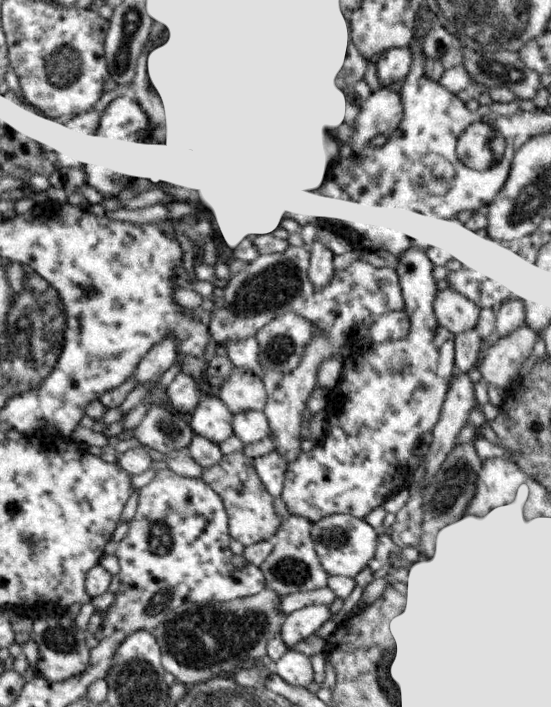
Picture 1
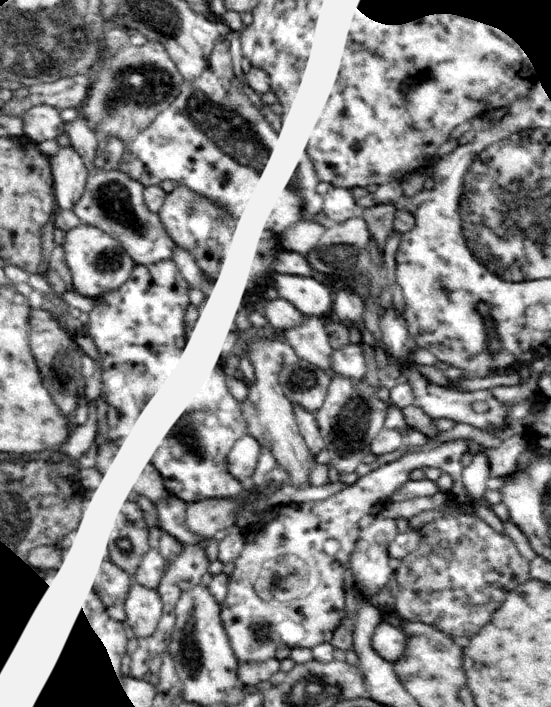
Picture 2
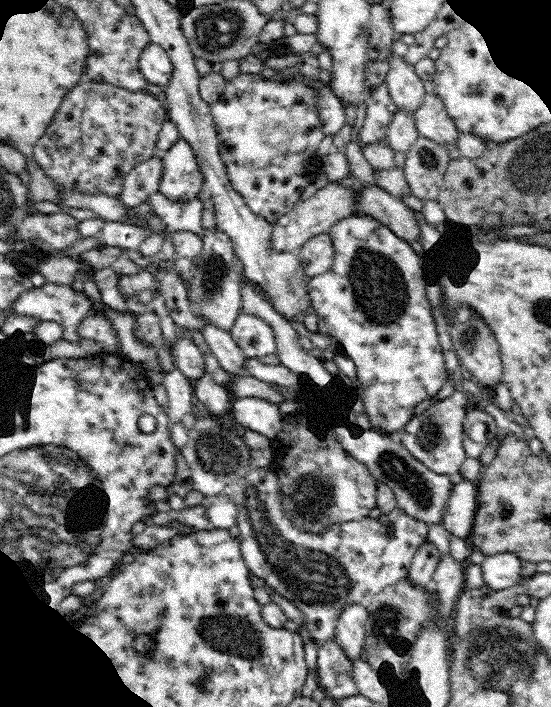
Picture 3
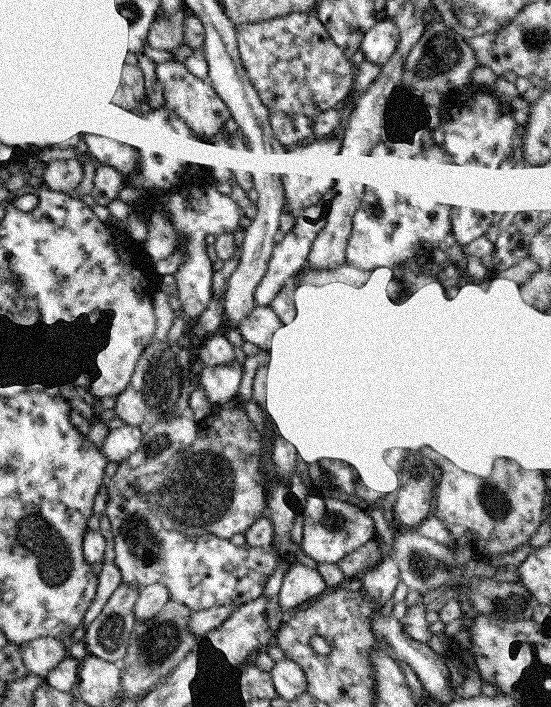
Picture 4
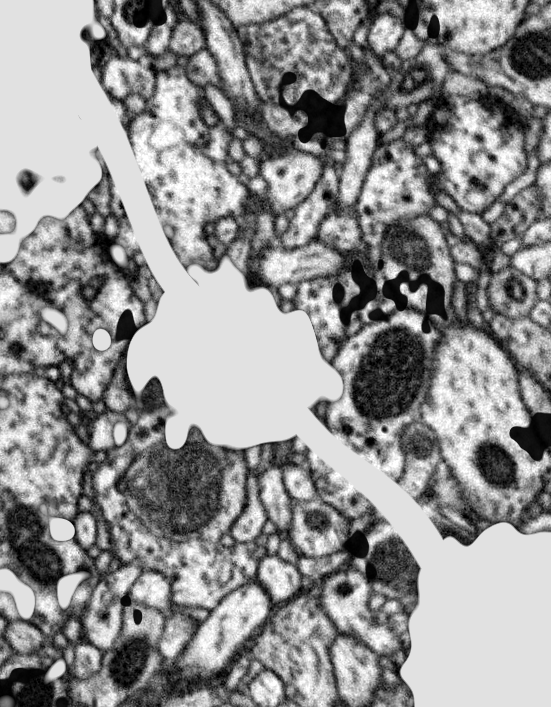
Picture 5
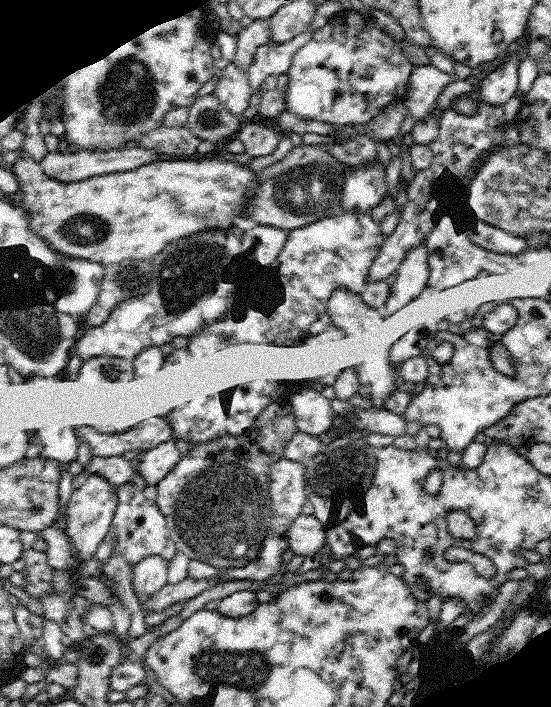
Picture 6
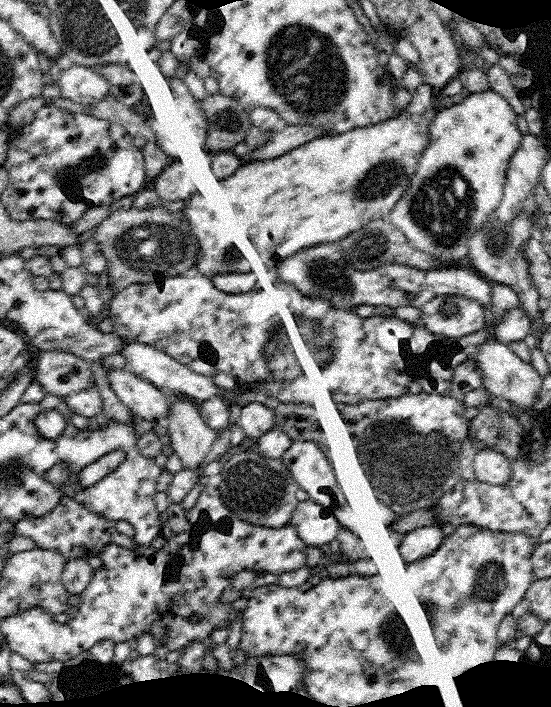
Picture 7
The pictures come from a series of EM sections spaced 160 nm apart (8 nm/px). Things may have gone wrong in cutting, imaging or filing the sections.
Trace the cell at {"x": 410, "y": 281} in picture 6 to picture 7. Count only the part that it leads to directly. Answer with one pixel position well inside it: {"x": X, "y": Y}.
{"x": 145, "y": 400}

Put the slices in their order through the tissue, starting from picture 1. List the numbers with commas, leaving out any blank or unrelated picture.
1, 2, 3, 4, 5, 6, 7

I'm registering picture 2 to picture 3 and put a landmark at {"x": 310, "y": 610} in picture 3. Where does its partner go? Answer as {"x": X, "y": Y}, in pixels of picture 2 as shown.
{"x": 237, "y": 92}

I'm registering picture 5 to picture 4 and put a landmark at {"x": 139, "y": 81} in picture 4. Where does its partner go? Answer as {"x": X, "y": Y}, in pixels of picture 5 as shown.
{"x": 147, "y": 88}

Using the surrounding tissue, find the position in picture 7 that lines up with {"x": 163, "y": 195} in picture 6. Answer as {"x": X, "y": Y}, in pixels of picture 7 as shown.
{"x": 315, "y": 174}

